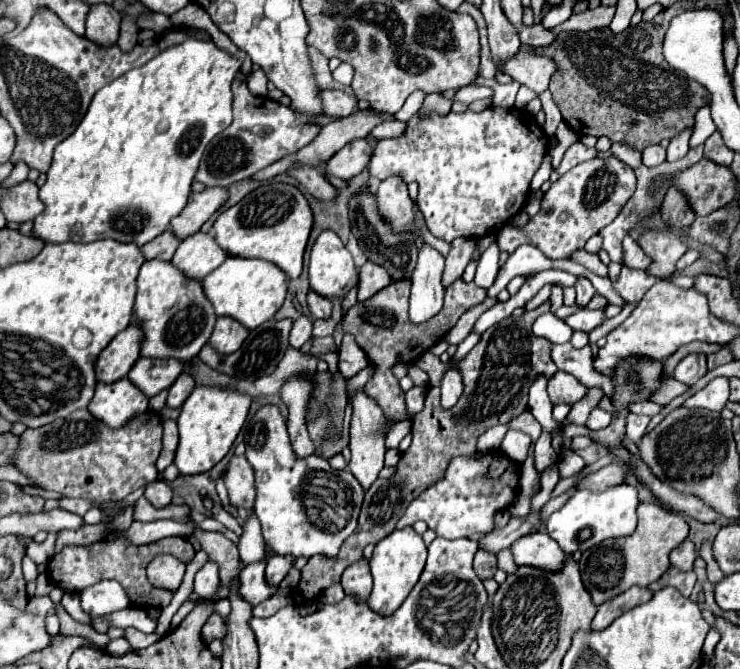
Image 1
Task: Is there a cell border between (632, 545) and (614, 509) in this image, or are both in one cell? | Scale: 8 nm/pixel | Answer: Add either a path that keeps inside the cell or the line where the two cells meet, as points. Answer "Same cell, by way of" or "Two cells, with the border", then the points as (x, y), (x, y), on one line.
Two cells, with the border (582, 551), (599, 545), (605, 540), (626, 538), (633, 534), (637, 527), (636, 511), (640, 502)

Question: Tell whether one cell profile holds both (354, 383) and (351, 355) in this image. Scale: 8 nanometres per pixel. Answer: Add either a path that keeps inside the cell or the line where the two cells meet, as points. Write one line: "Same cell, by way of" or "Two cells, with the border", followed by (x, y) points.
Two cells, with the border (347, 380), (349, 380), (349, 378), (353, 377), (370, 364)

